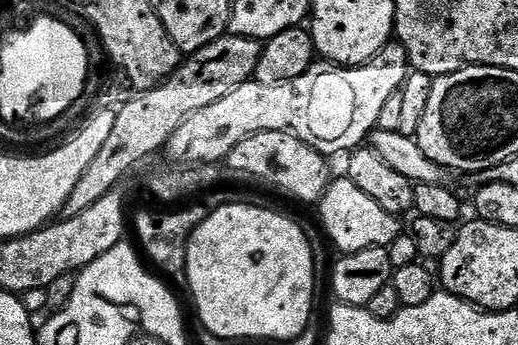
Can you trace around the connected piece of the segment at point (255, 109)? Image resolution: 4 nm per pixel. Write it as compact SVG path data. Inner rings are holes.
M392 40L362 66L313 64L298 80L286 84L247 82L186 119L182 128L170 136L166 155L172 164L220 164L234 144L242 144L242 140L258 132L283 130L298 136L322 155L343 155L357 149L363 143L360 141L379 127L386 100L399 94L409 73L406 48L399 40Z

